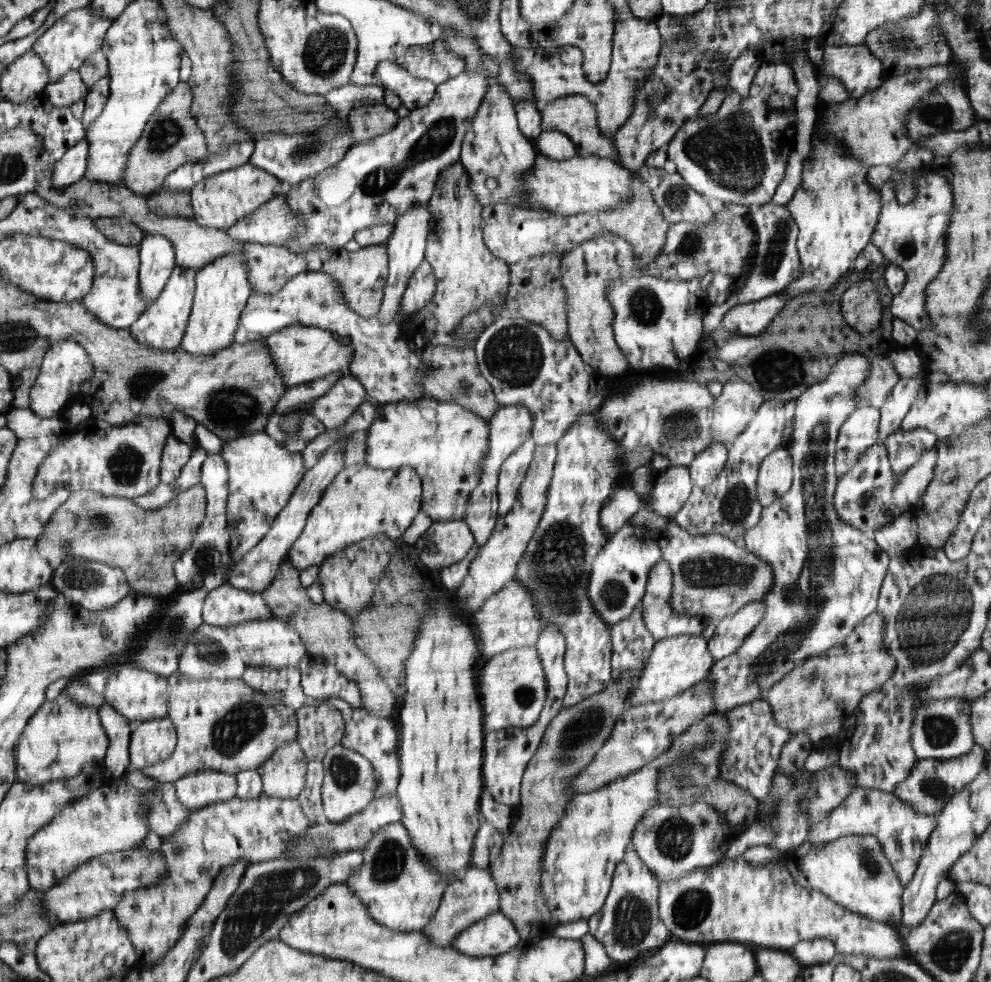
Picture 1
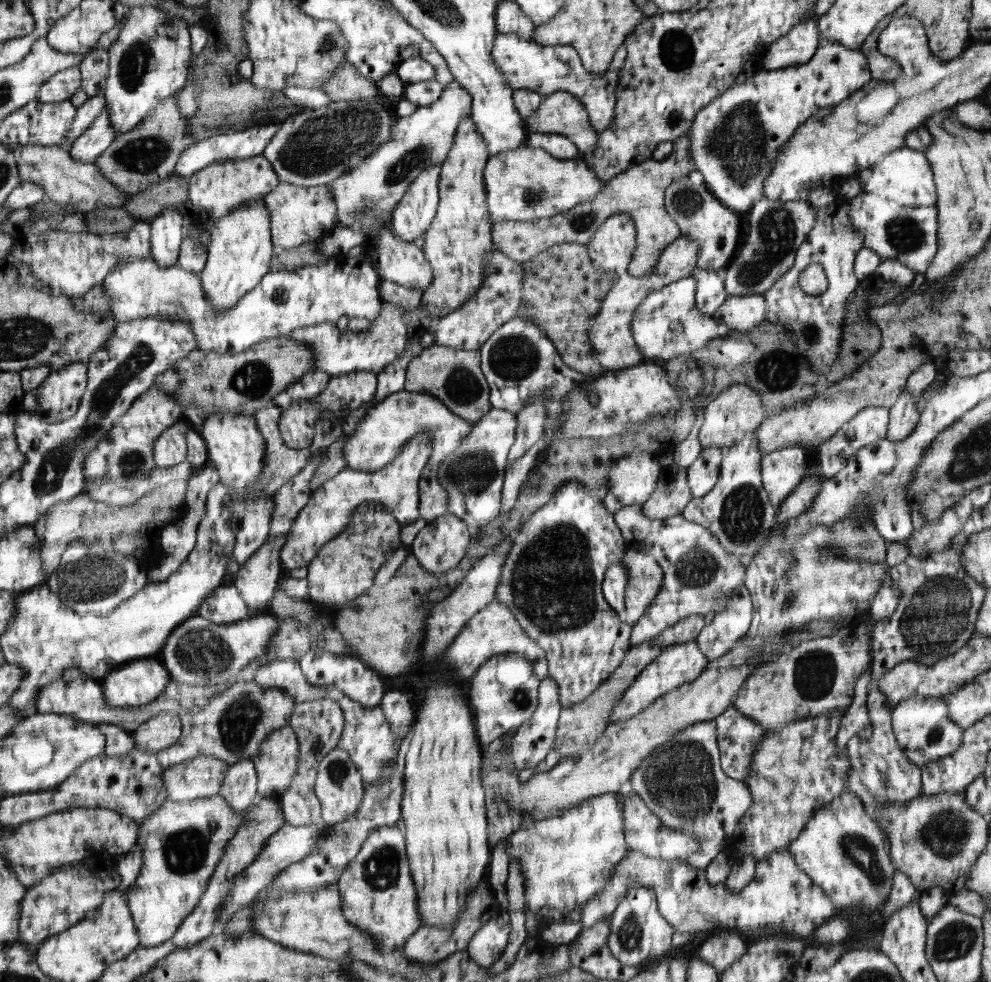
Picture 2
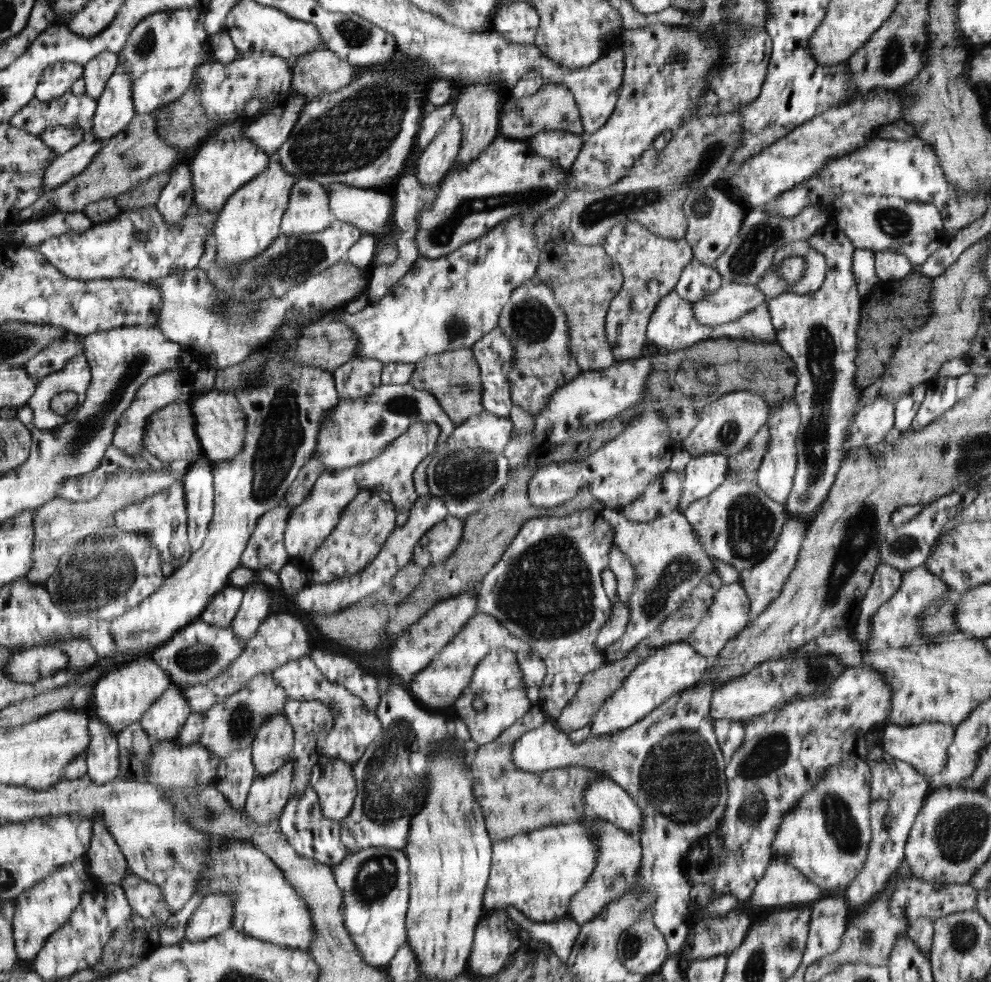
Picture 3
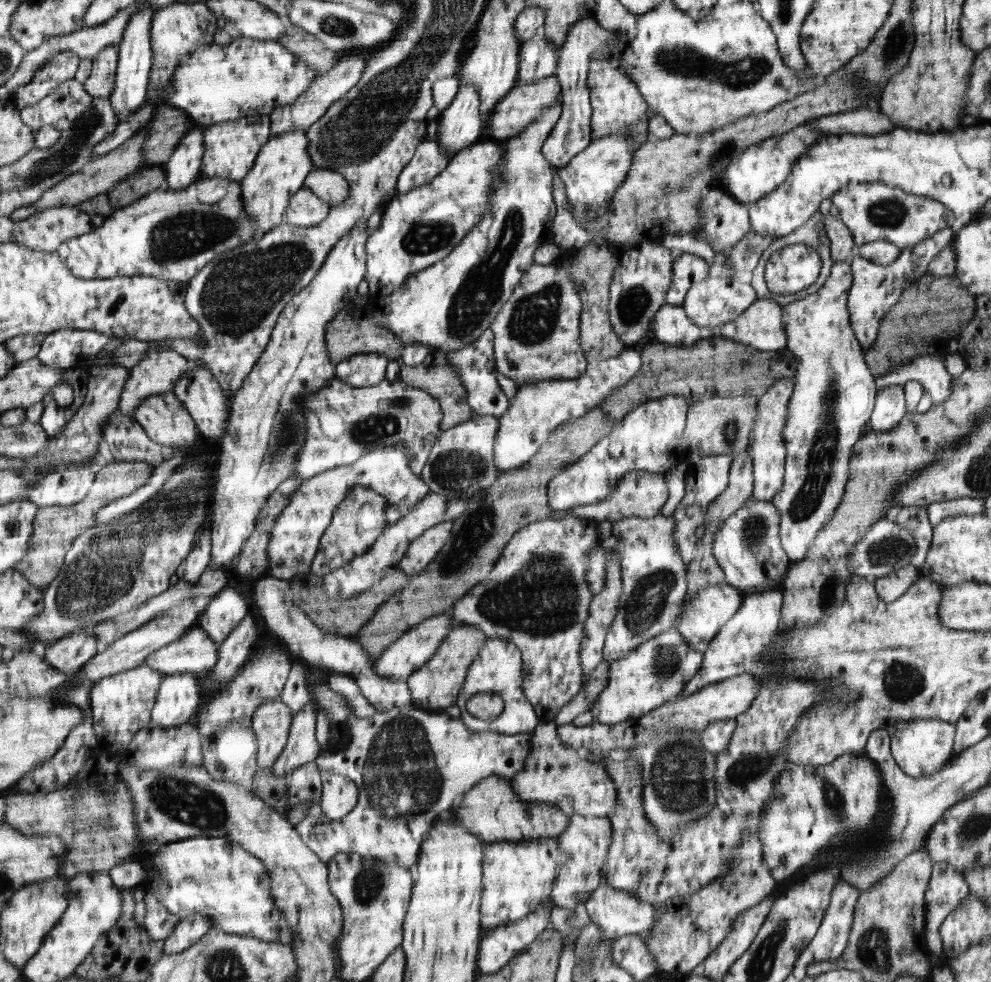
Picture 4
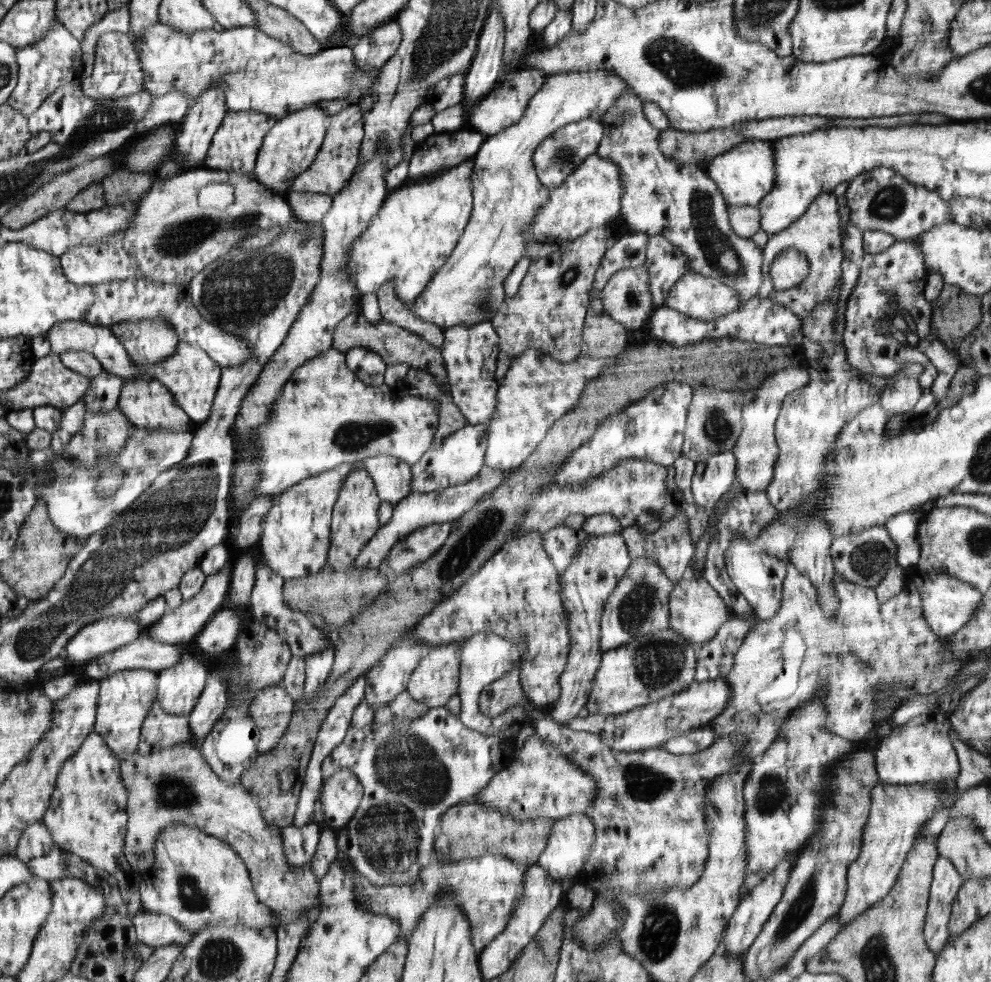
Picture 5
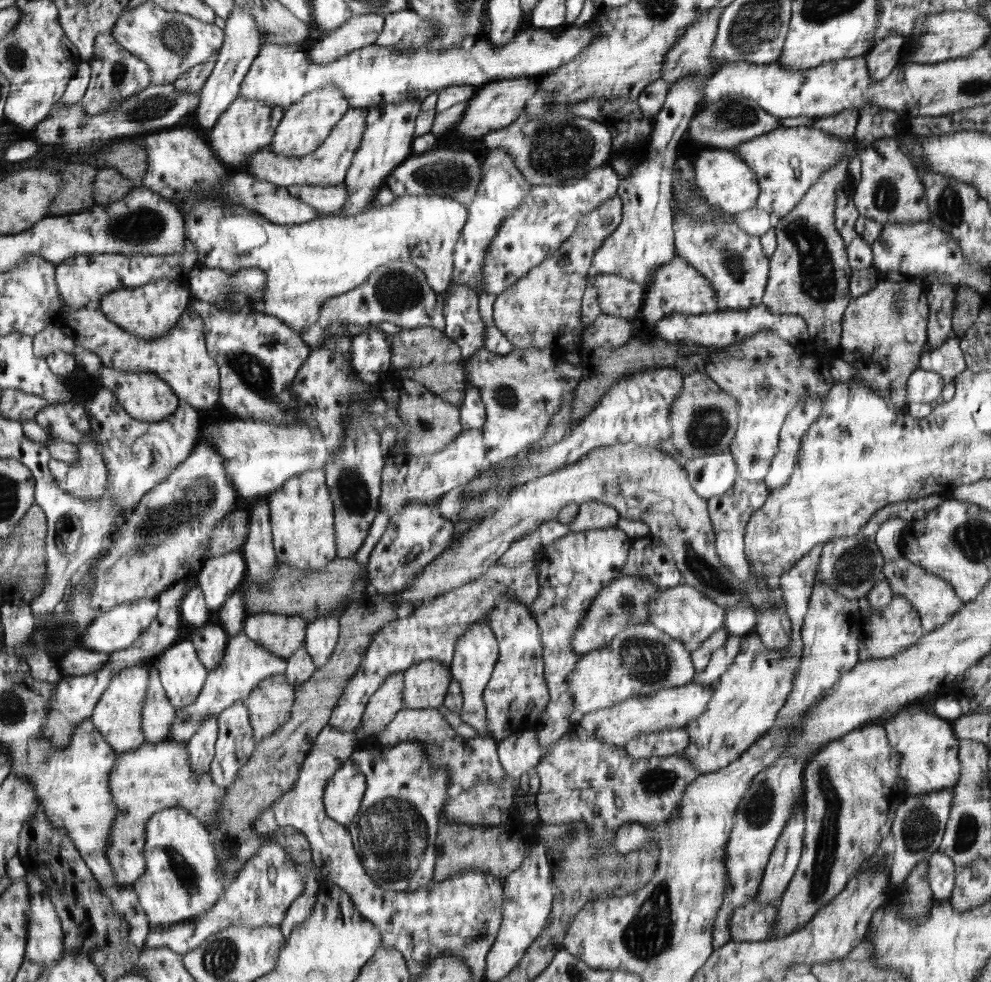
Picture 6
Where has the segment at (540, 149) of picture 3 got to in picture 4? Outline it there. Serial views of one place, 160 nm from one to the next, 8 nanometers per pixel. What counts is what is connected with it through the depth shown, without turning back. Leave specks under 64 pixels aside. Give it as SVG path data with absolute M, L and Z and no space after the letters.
M582 16L581 19L576 20L569 27L566 36L563 46L557 51L556 69L553 74L560 83L559 95L563 100L563 112L541 148L544 159L557 169L564 167L591 143L591 104L586 85L588 58L596 50L604 50L606 46L616 41L616 34L613 31L600 27L593 17L589 16Z

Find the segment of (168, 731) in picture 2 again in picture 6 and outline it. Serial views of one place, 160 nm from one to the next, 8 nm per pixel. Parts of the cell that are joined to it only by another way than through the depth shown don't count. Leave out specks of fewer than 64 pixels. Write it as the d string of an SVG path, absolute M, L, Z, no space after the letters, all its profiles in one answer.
M189 637L159 653L155 663L160 684L174 709L191 704L200 694L207 670L197 660L195 646Z

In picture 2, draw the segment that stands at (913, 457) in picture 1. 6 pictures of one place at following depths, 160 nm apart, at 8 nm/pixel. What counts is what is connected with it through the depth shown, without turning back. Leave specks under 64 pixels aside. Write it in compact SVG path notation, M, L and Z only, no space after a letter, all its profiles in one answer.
M901 392L897 401L888 409L885 438L891 442L907 438L916 427L918 418L915 398L909 392Z

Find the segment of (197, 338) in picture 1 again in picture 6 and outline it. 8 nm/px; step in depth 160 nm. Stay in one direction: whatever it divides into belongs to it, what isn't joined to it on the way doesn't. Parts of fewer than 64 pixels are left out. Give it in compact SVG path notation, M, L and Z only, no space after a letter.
M328 84L319 90L314 90L299 99L291 107L284 109L284 116L276 127L272 138L271 152L281 156L305 156L315 151L328 137L329 131L336 126L349 108L347 96L334 84Z

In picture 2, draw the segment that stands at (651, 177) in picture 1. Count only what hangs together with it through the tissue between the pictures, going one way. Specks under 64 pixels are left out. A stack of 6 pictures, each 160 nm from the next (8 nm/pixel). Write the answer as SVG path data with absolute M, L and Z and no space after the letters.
M687 177L670 182L662 192L662 202L680 234L698 244L696 268L709 271L725 268L740 241L738 230L742 216L721 204L703 184L693 184Z

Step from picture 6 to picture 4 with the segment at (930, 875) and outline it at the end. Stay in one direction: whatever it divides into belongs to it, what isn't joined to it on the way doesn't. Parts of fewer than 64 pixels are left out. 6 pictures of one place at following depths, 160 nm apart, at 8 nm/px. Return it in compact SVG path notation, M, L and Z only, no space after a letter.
M943 862L932 864L931 876L923 897L923 938L936 966L943 964L939 925L964 901L967 894L969 893L964 878L951 865Z

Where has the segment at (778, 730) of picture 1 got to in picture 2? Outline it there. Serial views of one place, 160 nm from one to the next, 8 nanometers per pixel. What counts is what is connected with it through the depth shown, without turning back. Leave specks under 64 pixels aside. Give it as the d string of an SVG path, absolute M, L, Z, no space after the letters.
M727 707L713 720L715 723L716 745L719 751L719 762L725 776L737 781L744 780L750 773L754 748L767 731L756 722L743 716L735 707Z

